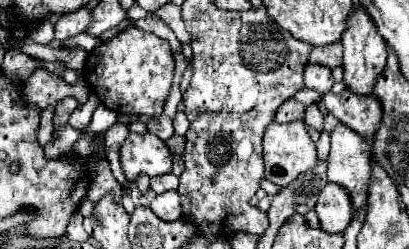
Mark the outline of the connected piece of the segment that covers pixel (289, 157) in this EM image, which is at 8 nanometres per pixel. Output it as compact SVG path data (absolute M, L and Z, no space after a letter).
M303 121L293 123L271 123L263 137L263 163L265 163L265 179L279 187L287 187L297 175L309 171L317 163L317 149L313 139L309 137Z

